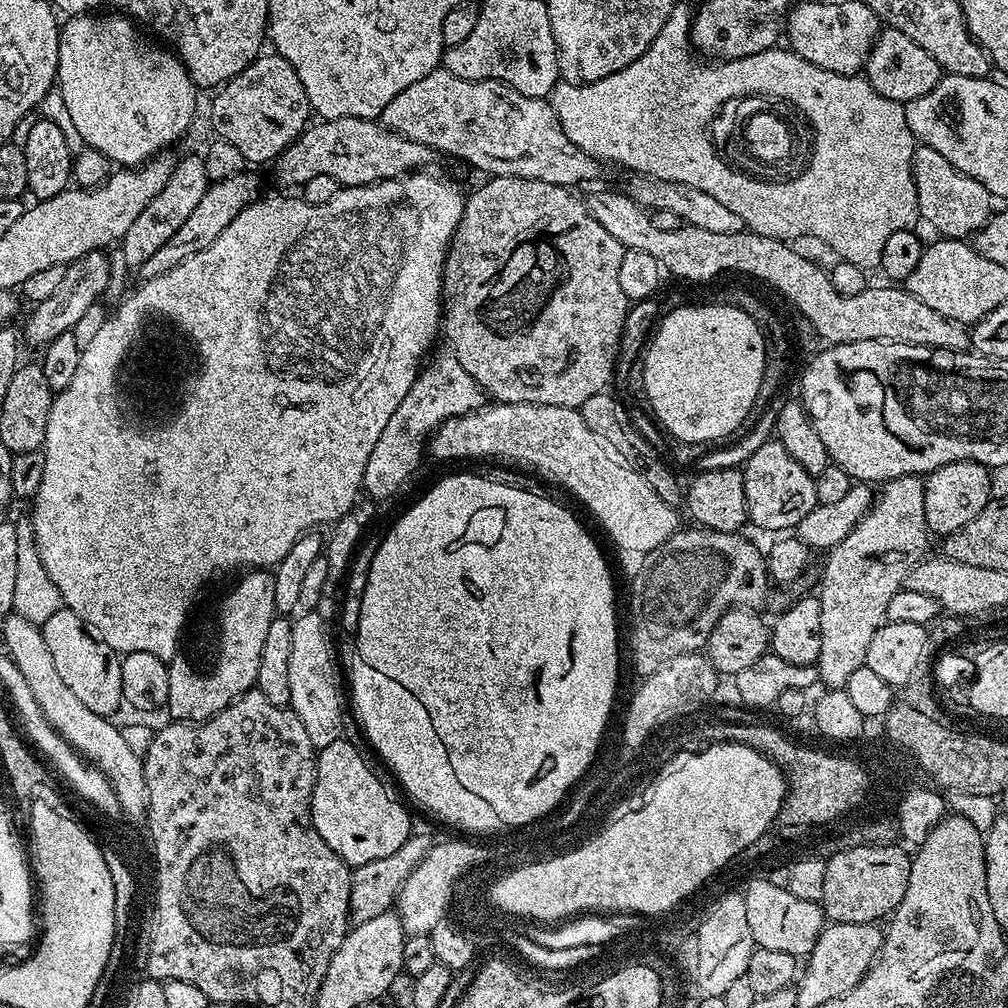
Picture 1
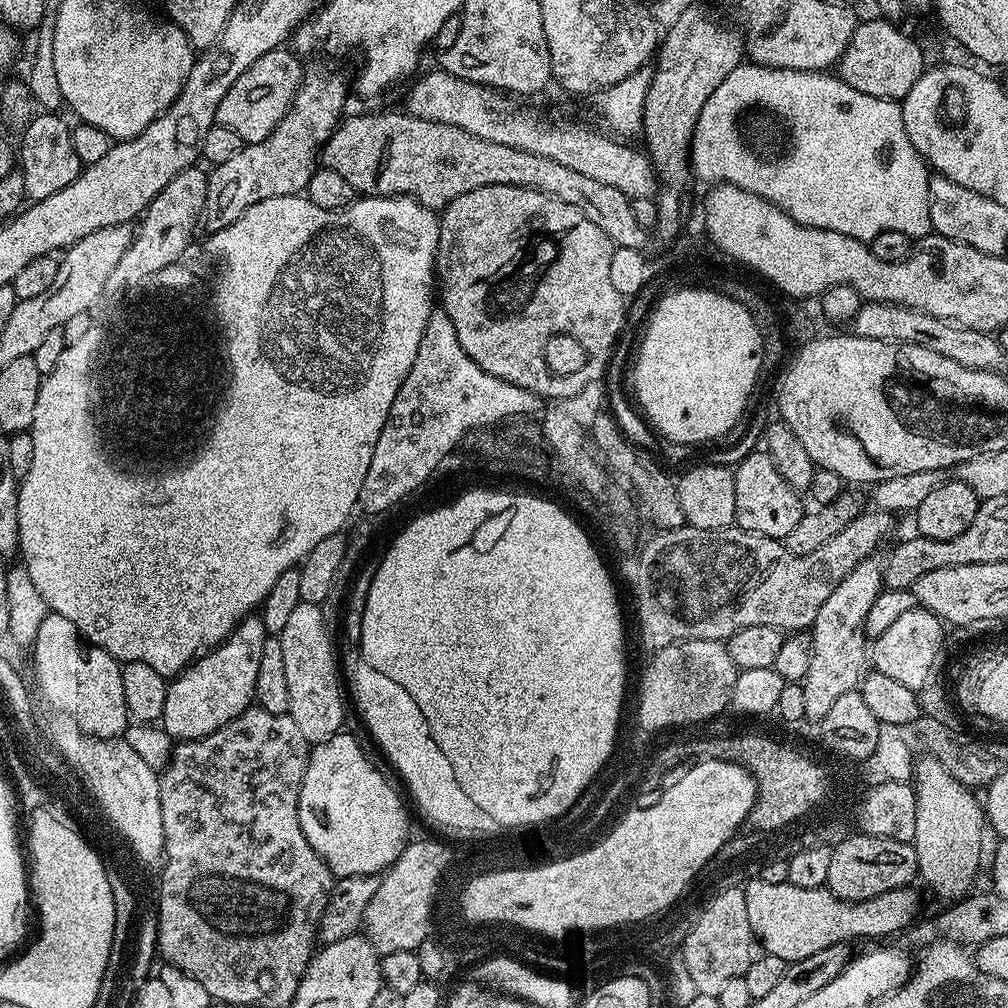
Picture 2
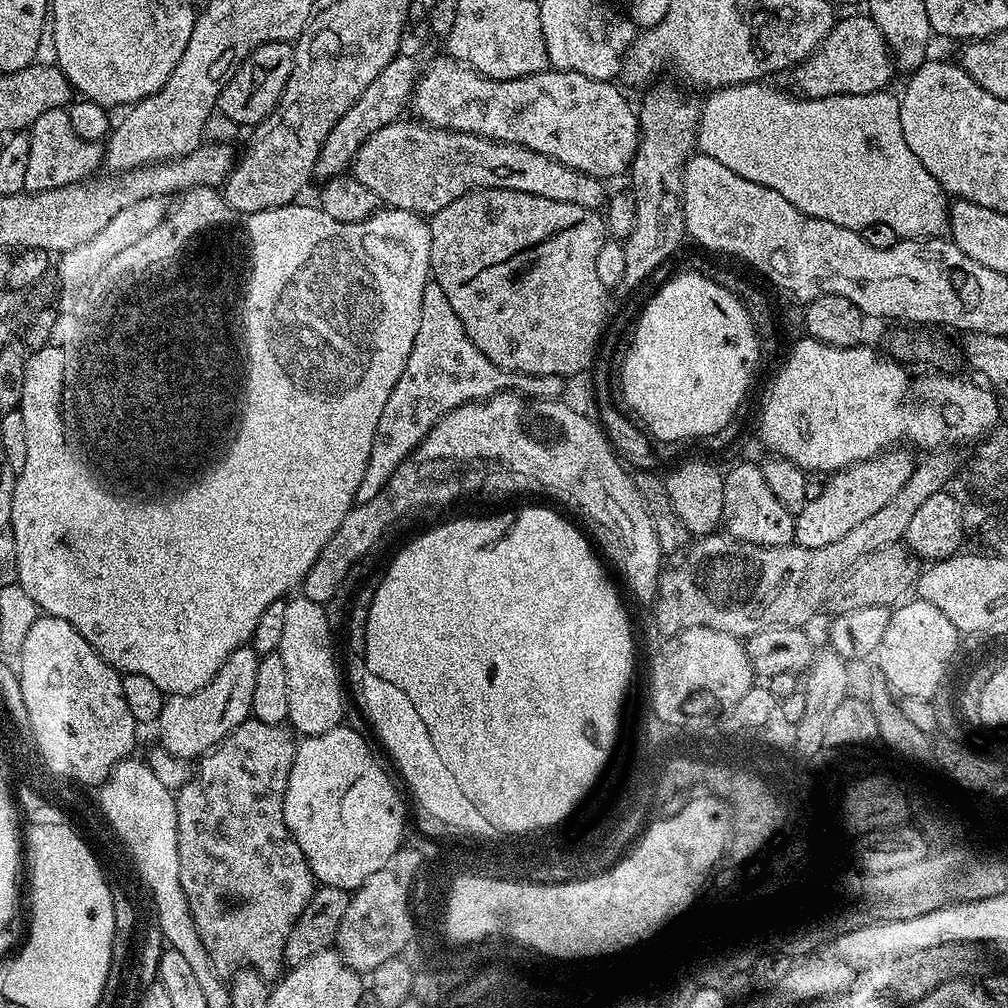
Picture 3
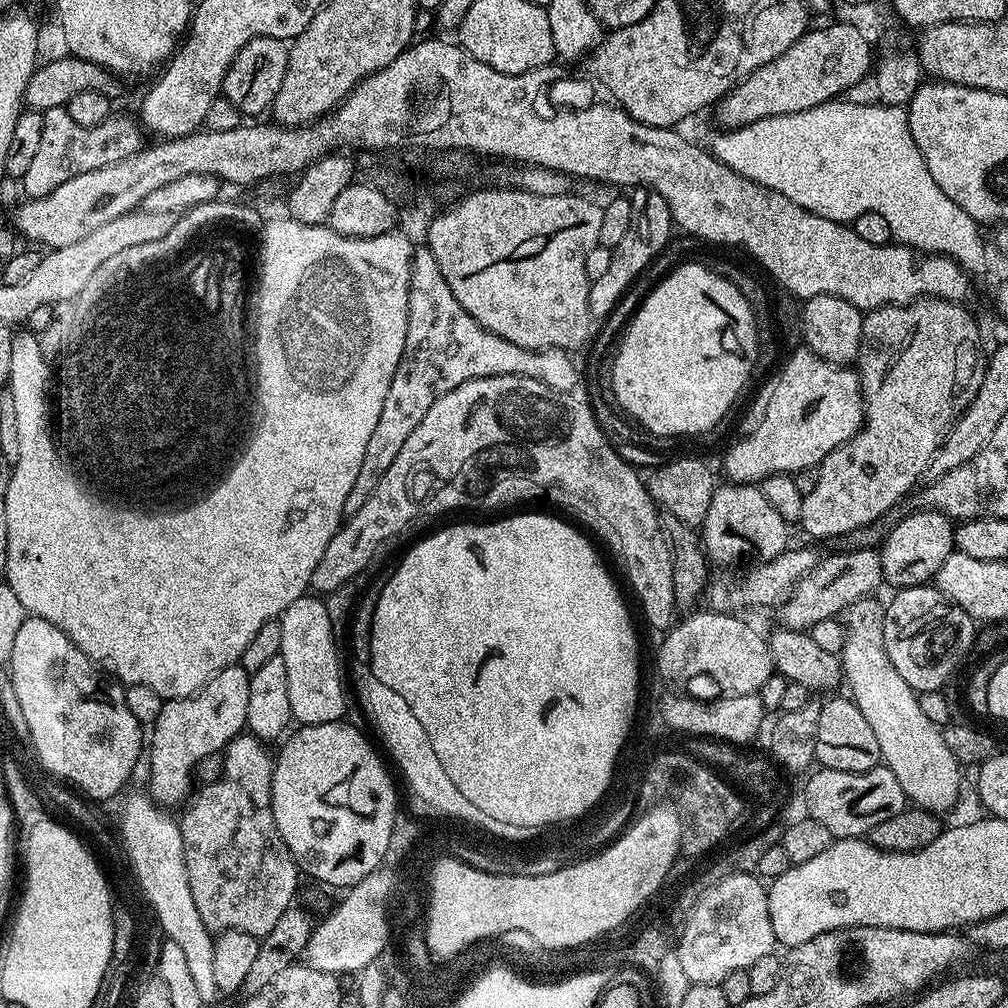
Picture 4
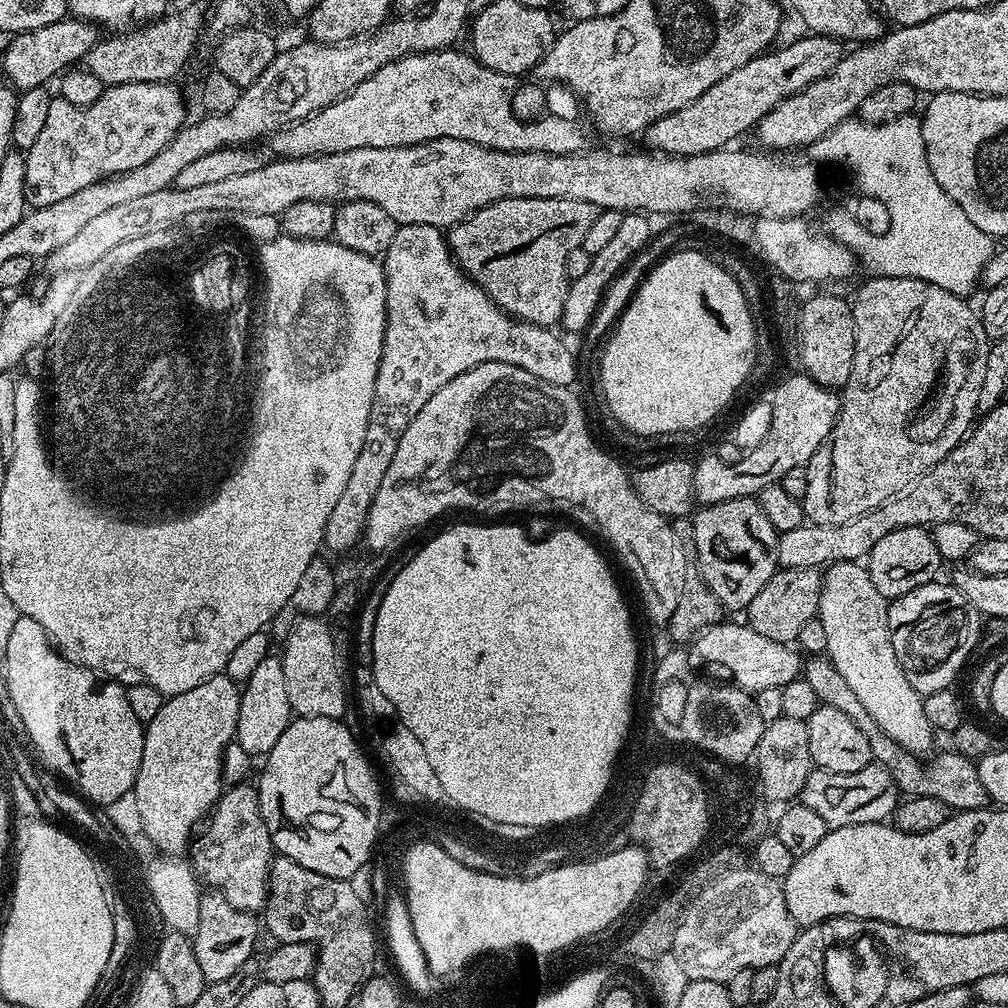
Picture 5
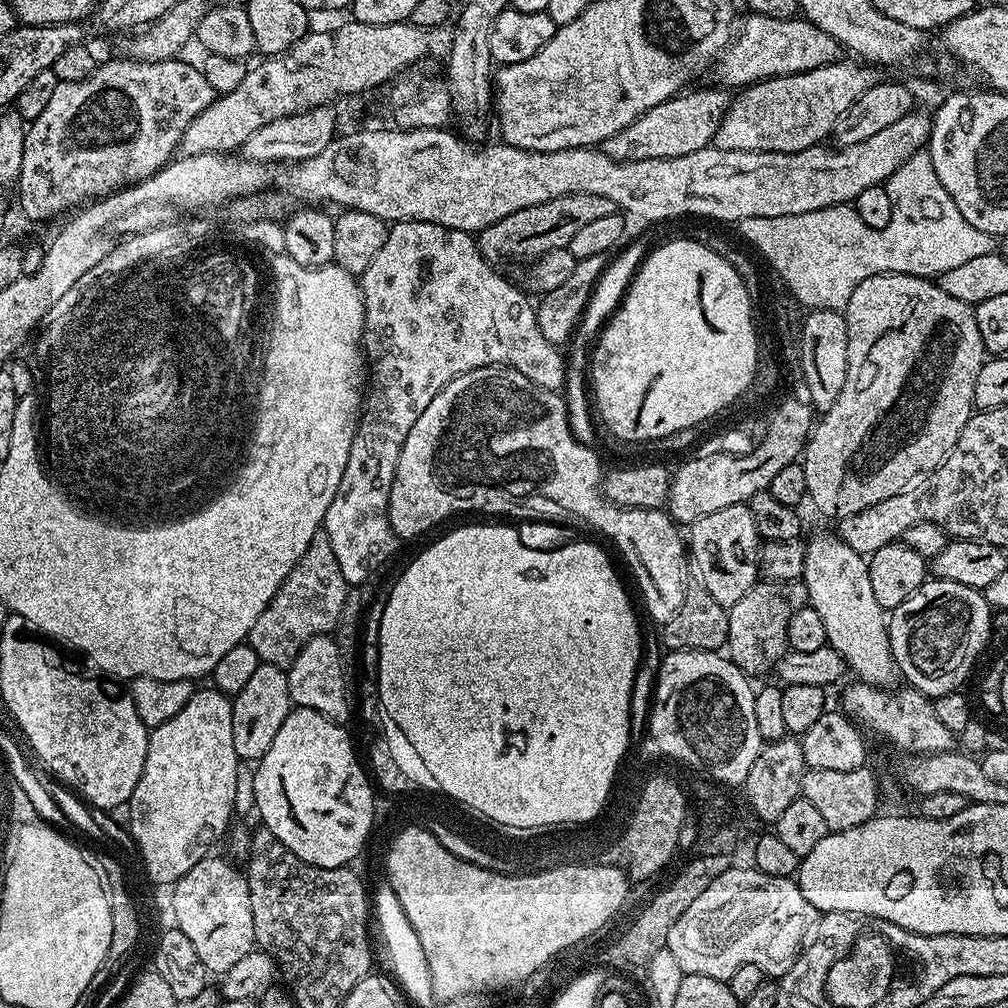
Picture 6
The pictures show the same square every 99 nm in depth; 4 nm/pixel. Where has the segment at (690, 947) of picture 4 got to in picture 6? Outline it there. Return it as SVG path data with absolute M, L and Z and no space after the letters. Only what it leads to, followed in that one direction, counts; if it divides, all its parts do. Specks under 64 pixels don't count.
M756 867L726 870L724 874L714 878L704 896L688 910L688 915L680 920L676 928L671 930L667 947L685 974L706 974L710 978L727 982L734 970L738 970L738 966L753 964L763 970L765 977L779 978L788 973L790 966L794 966L796 957L800 955L802 945L809 939L817 920L816 908L806 902L795 879L767 876Z

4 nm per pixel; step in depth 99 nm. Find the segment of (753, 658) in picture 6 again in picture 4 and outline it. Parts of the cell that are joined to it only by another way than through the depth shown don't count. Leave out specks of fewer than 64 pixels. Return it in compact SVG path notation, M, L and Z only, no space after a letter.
M860 546L857 552L840 552L837 556L821 559L795 584L783 604L779 605L779 623L799 632L811 630L823 620L839 617L854 602L871 597L876 587L881 587L884 575L880 553L875 547Z

